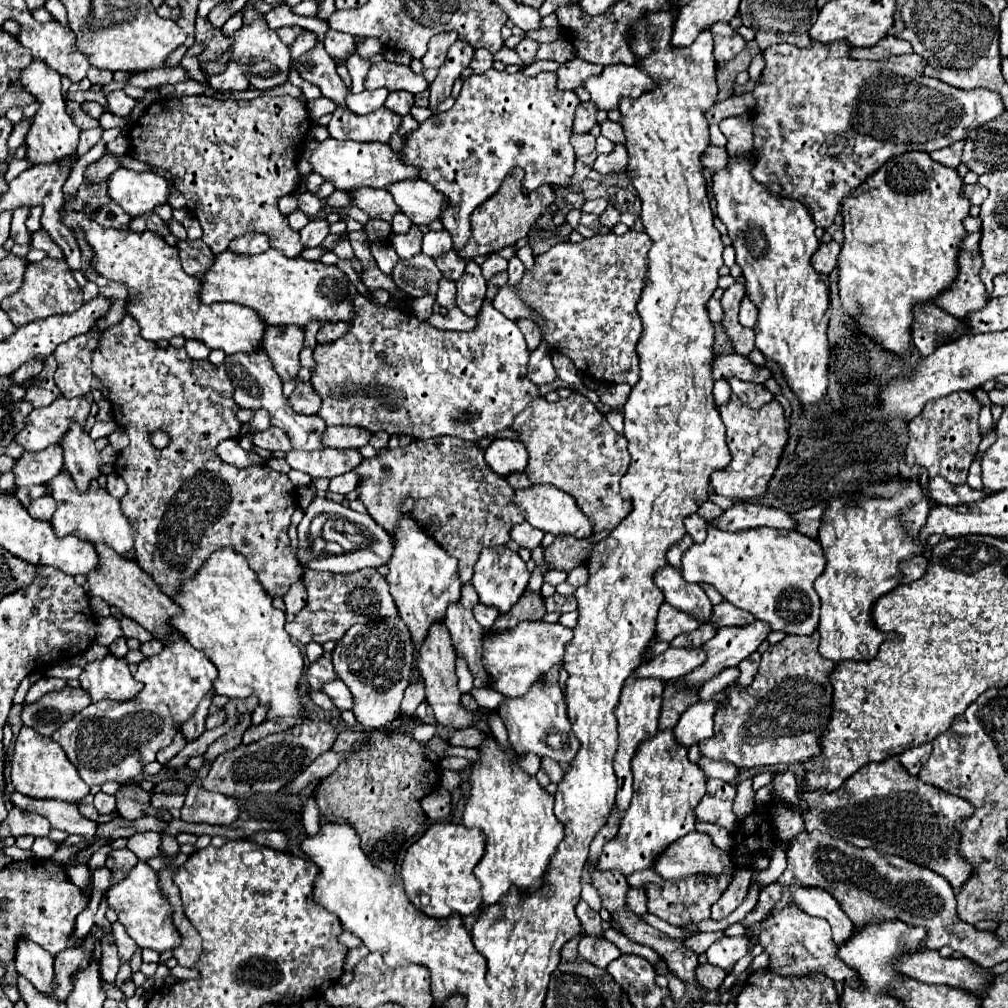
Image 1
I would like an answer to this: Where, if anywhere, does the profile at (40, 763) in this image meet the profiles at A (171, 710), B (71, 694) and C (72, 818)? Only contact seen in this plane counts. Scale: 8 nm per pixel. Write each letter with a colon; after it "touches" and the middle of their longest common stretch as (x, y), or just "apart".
A: touches (70, 761)
B: touches (36, 731)
C: touches (46, 798)

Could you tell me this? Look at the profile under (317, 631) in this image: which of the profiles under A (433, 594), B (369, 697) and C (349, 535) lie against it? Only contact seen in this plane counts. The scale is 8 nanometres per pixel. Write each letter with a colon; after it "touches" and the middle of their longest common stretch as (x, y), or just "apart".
A: touches (391, 595)
B: touches (365, 623)
C: touches (339, 573)

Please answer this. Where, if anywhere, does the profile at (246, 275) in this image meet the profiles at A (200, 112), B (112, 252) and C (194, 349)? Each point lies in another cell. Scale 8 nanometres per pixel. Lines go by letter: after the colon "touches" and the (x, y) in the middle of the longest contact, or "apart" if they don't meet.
A: touches (284, 253)
B: touches (230, 302)
C: apart

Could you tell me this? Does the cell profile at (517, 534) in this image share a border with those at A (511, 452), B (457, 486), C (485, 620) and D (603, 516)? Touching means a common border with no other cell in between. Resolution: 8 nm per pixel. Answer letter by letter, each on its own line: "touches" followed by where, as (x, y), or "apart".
A: apart
B: touches (512, 527)
C: apart
D: apart

